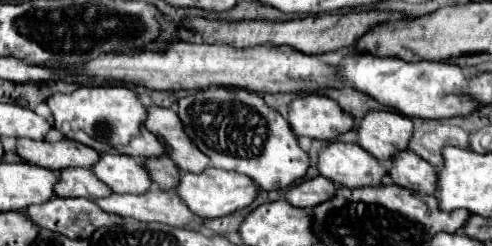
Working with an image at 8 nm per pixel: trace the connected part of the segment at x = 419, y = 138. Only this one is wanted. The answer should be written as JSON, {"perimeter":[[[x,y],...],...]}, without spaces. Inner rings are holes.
{"perimeter":[[[426,120],[414,128],[410,150],[422,156],[426,162],[442,166],[442,148],[446,146],[470,148],[468,134],[458,126],[442,124],[436,120]]]}

